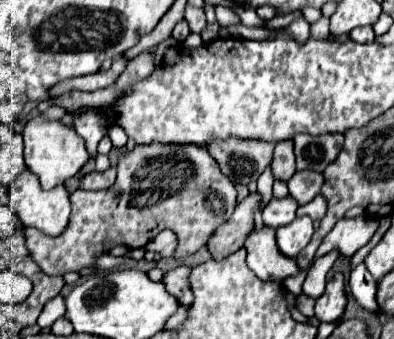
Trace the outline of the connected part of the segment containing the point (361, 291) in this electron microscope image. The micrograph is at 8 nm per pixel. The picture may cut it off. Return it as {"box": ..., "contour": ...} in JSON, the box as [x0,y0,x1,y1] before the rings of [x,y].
{"box":[349,263,377,311],"contour":[[[359,263],[349,277],[349,289],[351,295],[357,299],[357,303],[361,307],[365,307],[367,311],[377,311],[375,305],[375,289],[377,289],[377,281],[371,279],[367,267],[363,263]]]}

